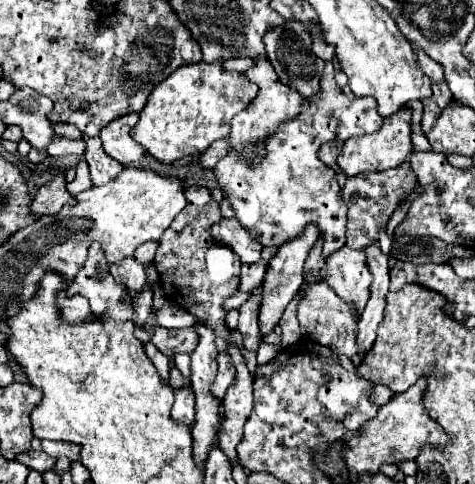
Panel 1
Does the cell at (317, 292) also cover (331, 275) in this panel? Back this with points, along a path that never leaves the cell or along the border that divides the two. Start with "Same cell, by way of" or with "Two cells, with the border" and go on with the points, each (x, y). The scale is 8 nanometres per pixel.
Two cells, with the border (305, 282), (324, 282), (340, 299), (353, 305), (355, 316), (358, 319)

